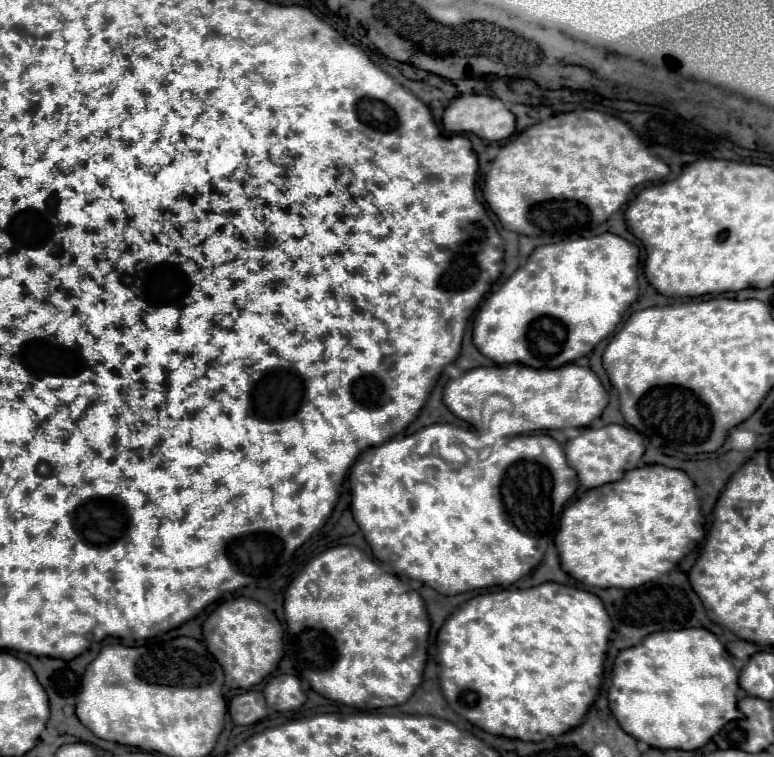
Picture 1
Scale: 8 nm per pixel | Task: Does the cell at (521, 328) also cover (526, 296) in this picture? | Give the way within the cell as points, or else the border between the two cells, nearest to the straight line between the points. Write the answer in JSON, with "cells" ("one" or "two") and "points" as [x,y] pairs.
{"cells":"one","points":[[515,312]]}

